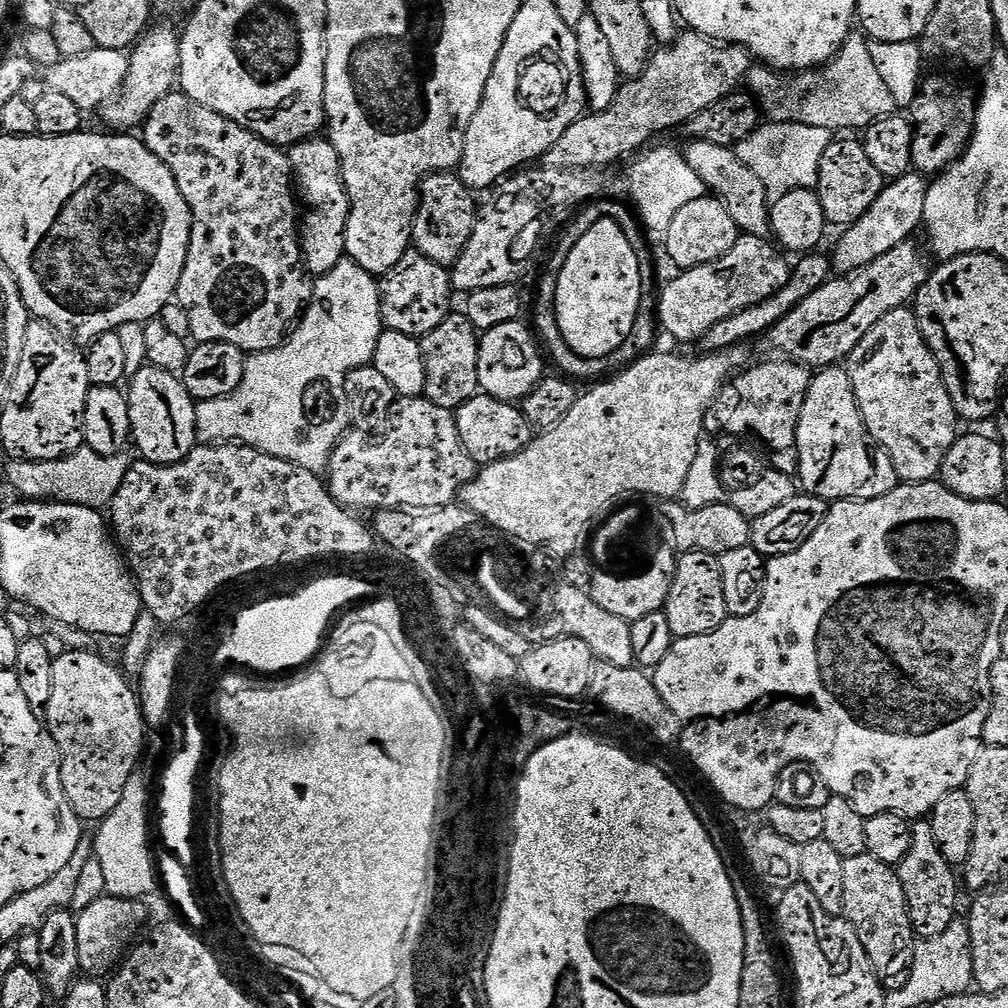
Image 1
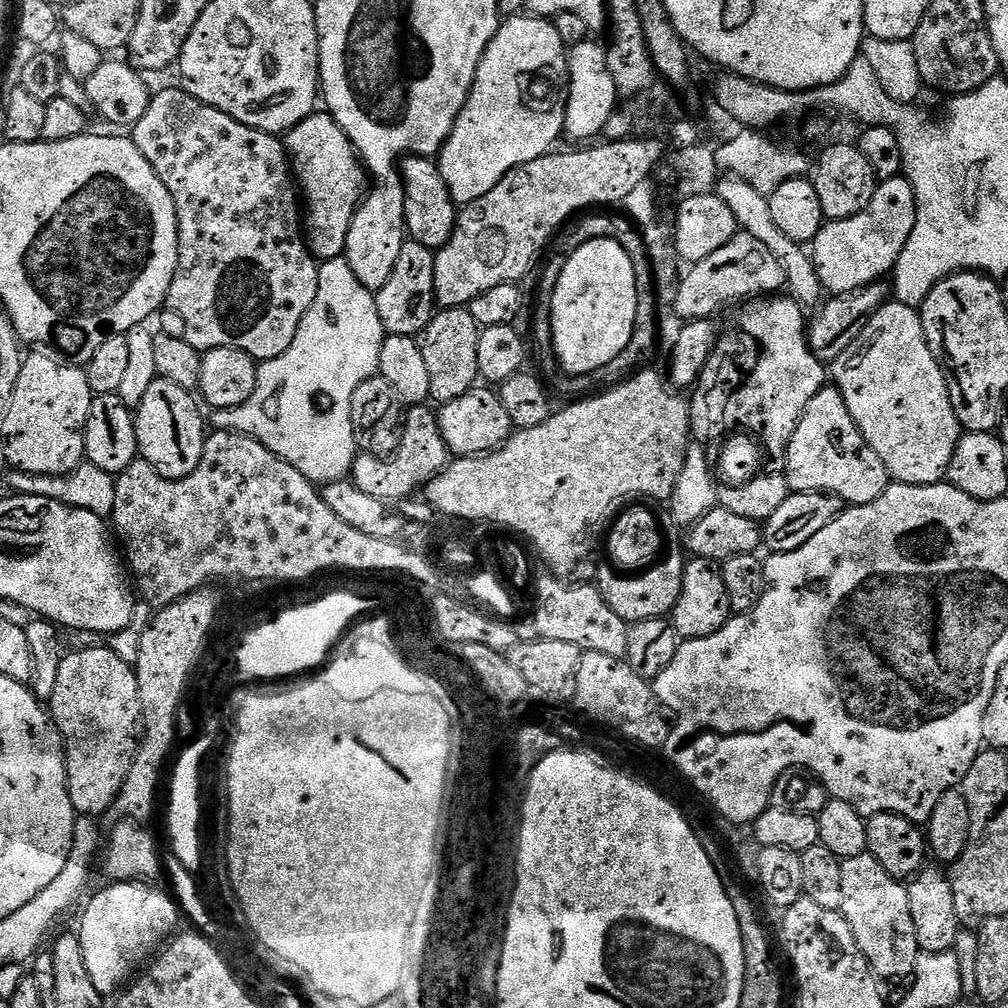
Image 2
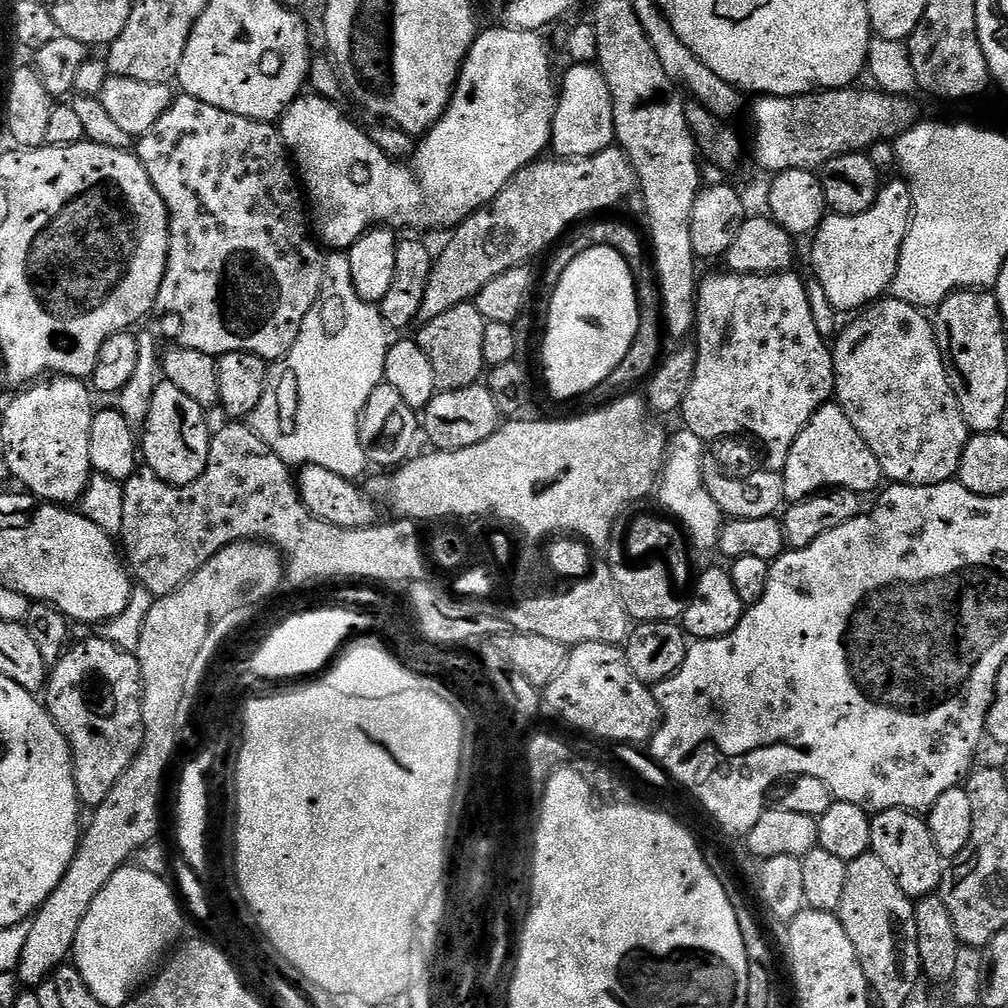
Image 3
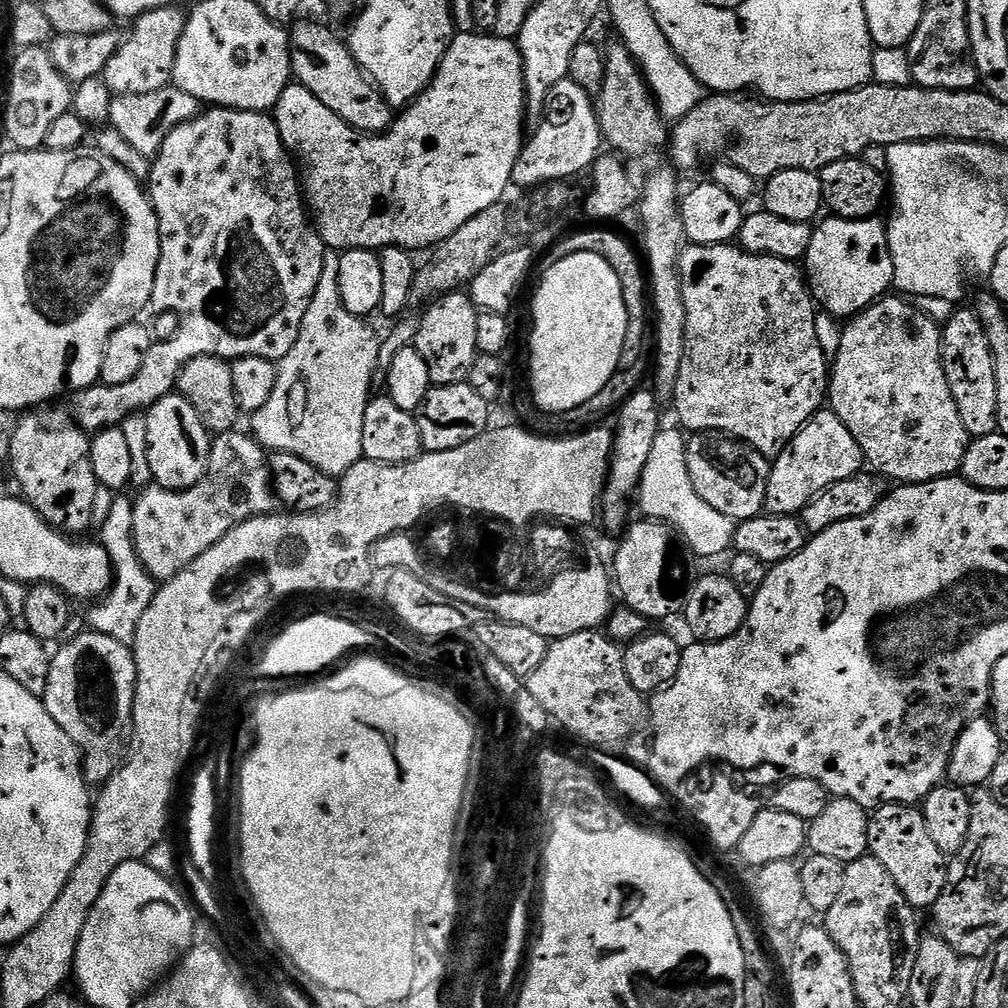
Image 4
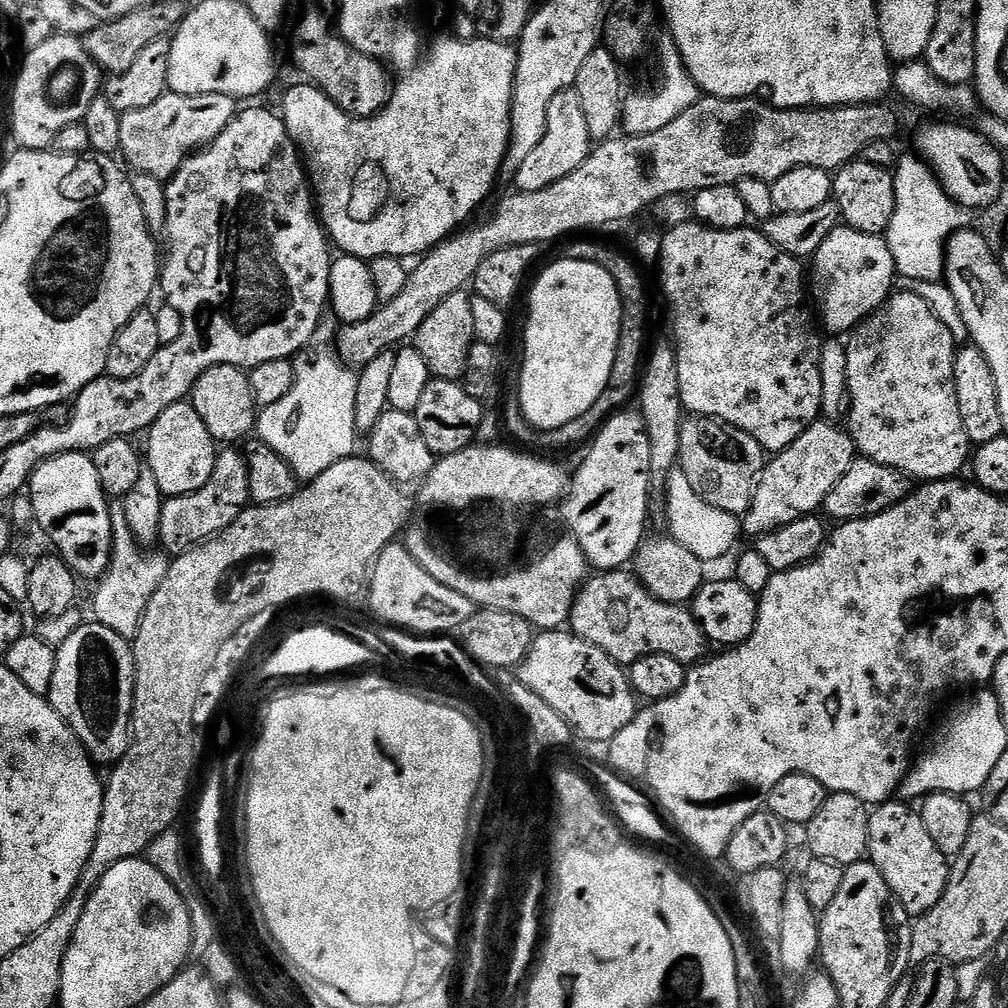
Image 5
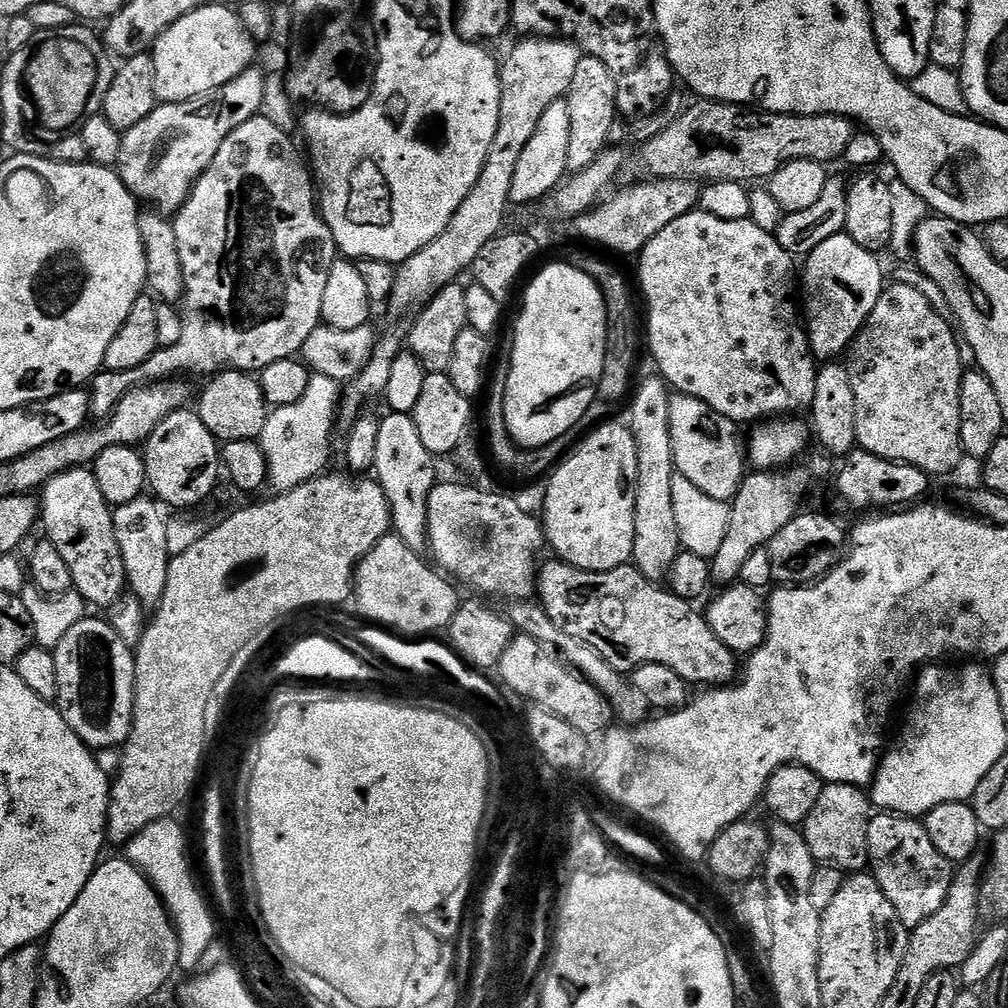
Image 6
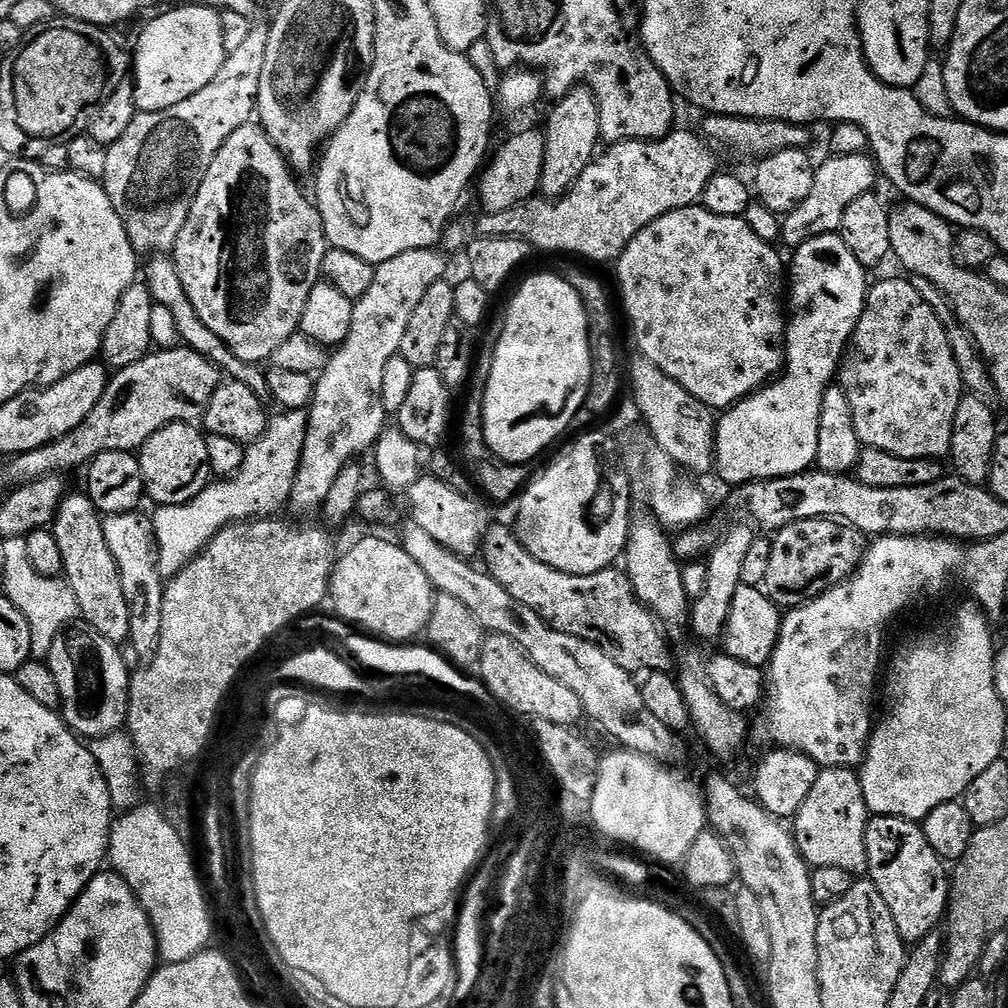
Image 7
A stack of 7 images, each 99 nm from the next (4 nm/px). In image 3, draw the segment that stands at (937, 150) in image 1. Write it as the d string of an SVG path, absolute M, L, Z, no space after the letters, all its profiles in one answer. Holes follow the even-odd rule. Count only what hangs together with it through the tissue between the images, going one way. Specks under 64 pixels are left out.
M897 178L881 187L878 198L870 210L853 216L825 215L824 221L814 233L812 244L812 268L816 271L815 283L826 290L826 298L837 310L856 308L863 310L881 299L891 289L898 270L898 258L902 242L908 233L908 221L912 219L912 190L903 179Z

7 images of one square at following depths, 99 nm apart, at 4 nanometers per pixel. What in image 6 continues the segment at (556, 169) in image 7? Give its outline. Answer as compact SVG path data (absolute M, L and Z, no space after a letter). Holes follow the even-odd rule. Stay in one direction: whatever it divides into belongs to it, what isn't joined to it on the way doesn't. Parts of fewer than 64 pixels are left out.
M581 55L566 99L570 114L568 166L573 173L578 173L592 165L609 147L608 139L612 136L612 127L615 126L616 120L618 121L614 74L610 74L610 70L606 70L606 66L598 62L598 58Z

